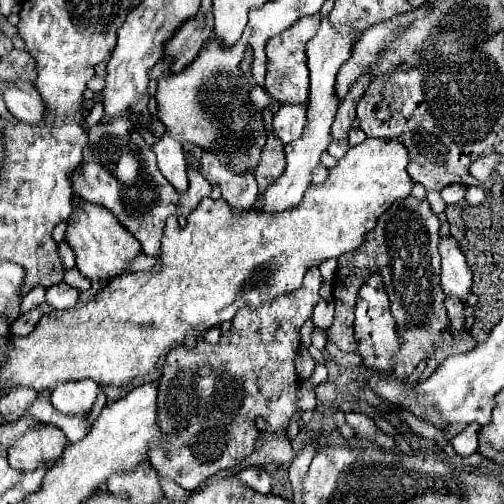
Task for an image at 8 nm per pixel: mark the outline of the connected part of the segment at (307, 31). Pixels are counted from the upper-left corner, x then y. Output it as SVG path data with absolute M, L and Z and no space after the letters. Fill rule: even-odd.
M310 15L304 19L298 19L288 31L282 31L280 35L272 37L266 43L266 55L268 55L268 73L266 73L266 85L264 89L280 103L308 103L308 89L310 89L310 73L306 67L306 53L304 45L308 39L312 39L312 33L316 33L316 27L320 25L320 15Z

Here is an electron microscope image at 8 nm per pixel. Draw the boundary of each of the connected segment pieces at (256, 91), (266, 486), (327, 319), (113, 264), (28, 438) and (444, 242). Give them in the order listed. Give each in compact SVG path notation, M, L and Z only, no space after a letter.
M250 83L250 99L252 99L252 103L254 103L254 109L256 111L260 111L260 109L266 109L266 107L262 107L264 103L266 103L266 99L268 99L270 95L262 89L262 87L258 87L256 83Z
M248 467L244 471L240 471L238 475L250 489L258 491L258 493L270 493L270 475L264 471L264 467Z
M320 299L314 307L314 315L312 315L312 321L316 327L330 327L332 325L332 319L334 319L334 301L332 299Z
M74 199L72 213L66 219L66 235L64 241L72 247L76 255L76 267L78 271L88 279L112 279L116 275L122 275L126 271L126 265L140 255L140 243L116 221L116 217L90 201Z
M56 425L32 427L8 449L8 461L14 469L34 471L44 463L58 461L64 447L66 437Z
M440 237L438 251L442 257L442 291L446 295L456 295L458 299L464 299L464 295L470 293L472 271L466 263L464 253L458 247L458 241L454 237Z

